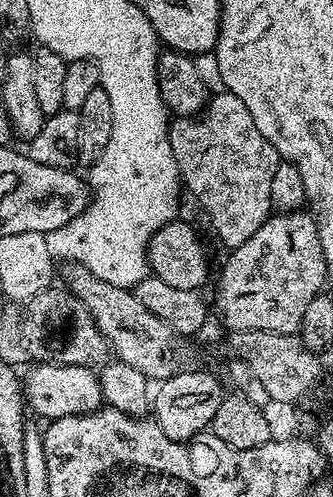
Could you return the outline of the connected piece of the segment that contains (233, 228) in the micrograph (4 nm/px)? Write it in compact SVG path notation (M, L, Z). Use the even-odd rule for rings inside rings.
M220 92L210 96L200 115L177 117L169 126L169 142L184 188L193 192L194 199L205 208L218 239L226 245L226 250L232 251L247 243L247 239L251 239L251 235L255 235L255 231L259 231L274 212L271 179L275 179L279 158L275 147L259 135L259 127L255 127L255 119L251 119L251 111L243 107L243 102L231 92Z

